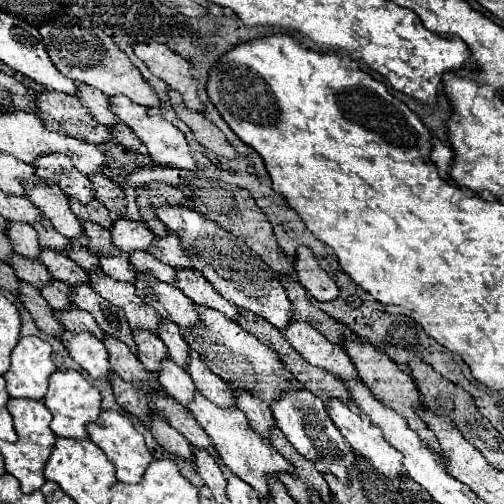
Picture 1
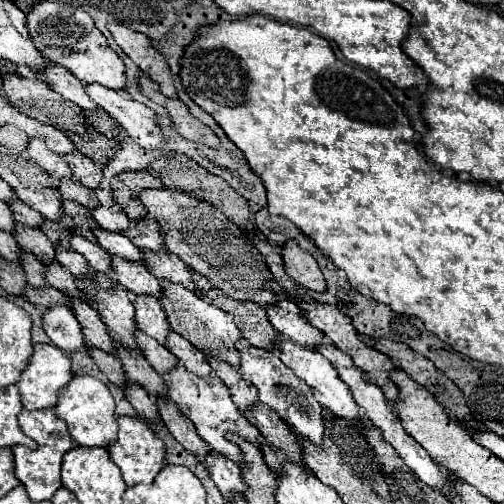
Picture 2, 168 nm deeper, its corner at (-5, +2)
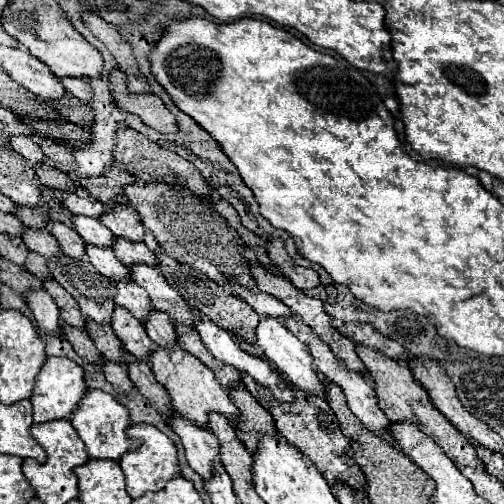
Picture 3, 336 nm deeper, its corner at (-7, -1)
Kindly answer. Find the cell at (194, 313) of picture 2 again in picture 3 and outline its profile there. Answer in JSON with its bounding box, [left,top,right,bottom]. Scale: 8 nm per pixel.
[128,264,192,326]

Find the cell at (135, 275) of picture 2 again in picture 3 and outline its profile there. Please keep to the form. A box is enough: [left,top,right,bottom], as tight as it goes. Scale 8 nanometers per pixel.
[86,244,130,280]

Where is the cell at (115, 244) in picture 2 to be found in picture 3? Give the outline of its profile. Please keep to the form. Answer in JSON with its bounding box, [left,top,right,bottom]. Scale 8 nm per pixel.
[72,216,114,248]

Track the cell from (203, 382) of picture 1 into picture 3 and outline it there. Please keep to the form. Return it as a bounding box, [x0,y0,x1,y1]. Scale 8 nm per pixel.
[144,310,178,348]

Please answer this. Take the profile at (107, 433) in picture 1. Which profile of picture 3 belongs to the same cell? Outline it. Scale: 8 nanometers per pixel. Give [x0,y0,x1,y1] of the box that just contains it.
[120,424,180,498]

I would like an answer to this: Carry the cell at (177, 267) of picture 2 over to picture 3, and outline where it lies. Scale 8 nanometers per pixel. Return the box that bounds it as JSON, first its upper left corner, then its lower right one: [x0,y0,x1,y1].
[112,236,156,266]

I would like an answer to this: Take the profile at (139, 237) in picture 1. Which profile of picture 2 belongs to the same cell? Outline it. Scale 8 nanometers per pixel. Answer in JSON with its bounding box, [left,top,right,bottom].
[90,205,134,233]

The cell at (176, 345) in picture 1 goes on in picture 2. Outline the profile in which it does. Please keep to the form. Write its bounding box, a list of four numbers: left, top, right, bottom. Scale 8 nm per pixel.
[132,295,172,345]

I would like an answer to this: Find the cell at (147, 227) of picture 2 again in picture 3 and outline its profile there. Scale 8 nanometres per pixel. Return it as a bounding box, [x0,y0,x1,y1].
[100,204,144,242]

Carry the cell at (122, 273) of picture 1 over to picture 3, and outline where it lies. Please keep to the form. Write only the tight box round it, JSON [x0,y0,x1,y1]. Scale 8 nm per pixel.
[46,222,84,256]

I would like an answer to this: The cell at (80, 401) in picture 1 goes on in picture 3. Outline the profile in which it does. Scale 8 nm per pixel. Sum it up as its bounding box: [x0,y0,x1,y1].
[70,390,140,460]

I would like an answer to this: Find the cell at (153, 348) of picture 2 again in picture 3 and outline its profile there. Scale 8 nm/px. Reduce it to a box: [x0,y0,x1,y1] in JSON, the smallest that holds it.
[112,306,154,360]

